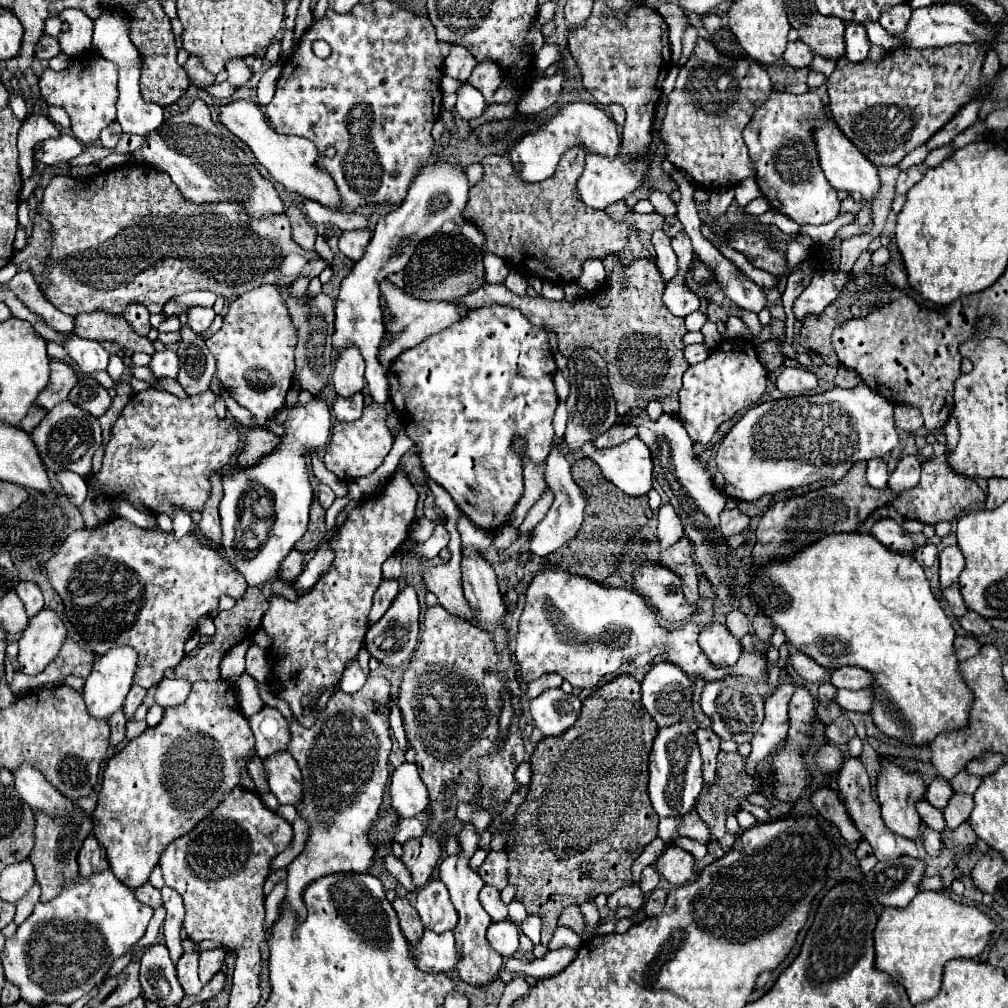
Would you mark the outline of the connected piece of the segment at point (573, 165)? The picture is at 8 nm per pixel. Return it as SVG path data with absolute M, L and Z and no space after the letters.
M569 148L561 158L557 172L539 184L520 181L520 174L514 172L514 165L507 154L485 156L481 160L483 180L471 188L469 204L465 210L465 216L469 216L469 220L487 236L485 248L505 258L511 268L519 268L525 274L535 274L555 282L571 282L573 278L577 278L581 274L581 264L585 258L603 258L609 252L615 254L623 250L637 216L633 212L627 212L625 222L613 222L607 212L597 212L577 200L575 182L583 172L585 156L587 152L583 152L581 148Z

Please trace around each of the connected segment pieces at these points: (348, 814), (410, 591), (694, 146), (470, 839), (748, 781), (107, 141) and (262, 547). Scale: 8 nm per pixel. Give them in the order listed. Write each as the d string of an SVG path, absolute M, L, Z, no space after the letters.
M369 676L365 686L355 694L345 694L343 690L335 690L313 726L305 728L297 720L289 724L291 730L289 752L297 760L305 784L305 796L301 796L301 804L297 804L295 808L297 814L309 826L309 838L305 850L287 866L285 902L289 904L289 908L295 912L299 920L305 920L303 890L307 888L309 882L335 872L369 872L377 860L377 848L371 844L369 834L379 814L383 790L389 778L387 772L387 762L391 754L389 708L387 708L389 696L391 696L389 680L379 676Z
M405 586L399 592L399 598L395 598L391 608L385 612L385 616L377 624L373 624L369 628L367 638L365 638L367 640L367 650L381 664L401 666L413 654L417 638L419 638L419 602L417 602L415 588L413 586Z
M699 38L687 64L679 68L675 90L671 94L671 116L665 116L663 128L661 128L661 138L671 148L667 156L669 162L685 170L687 174L691 174L695 184L705 190L731 188L731 186L737 186L741 180L755 176L755 168L753 168L753 162L749 160L741 132L749 124L753 112L769 98L769 90L773 90L773 86L769 84L771 84L769 74L757 62L731 60L719 54L711 42Z
M463 824L461 826L461 834L459 834L459 844L461 844L461 854L457 856L447 856L441 866L439 866L439 878L445 882L449 894L451 894L451 900L459 912L459 922L457 922L457 928L453 928L453 934L455 934L455 944L457 944L457 954L461 956L461 960L457 962L457 974L463 982L471 984L471 986L477 986L481 990L487 990L487 986L497 978L501 966L503 966L503 956L497 954L487 938L485 938L485 932L491 924L491 918L489 914L485 912L485 908L481 906L479 902L479 890L483 888L483 880L477 872L473 872L469 868L469 858L473 856L473 852L477 850L477 844L479 844L479 836L475 834L473 826L469 824Z
M719 752L713 788L709 788L709 792L705 792L705 788L703 788L703 790L701 790L701 796L697 798L697 804L695 804L699 816L701 816L701 818L709 824L709 828L711 828L711 834L713 834L711 840L721 840L721 838L723 838L727 812L737 814L737 812L741 810L741 808L739 808L739 802L741 802L741 800L747 800L747 796L753 794L753 792L761 792L763 788L765 788L765 782L761 782L761 778L749 778L749 776L745 774L743 758L741 758L739 752Z
M117 122L109 124L107 128L101 130L101 136L99 136L101 146L105 146L105 148L115 148L117 142L119 142L119 138L121 138L121 134L123 134L123 132L121 132L121 126L119 126Z
M315 396L305 406L293 406L285 426L287 436L281 438L281 446L273 454L261 458L261 462L251 468L237 468L231 476L221 478L225 492L219 504L223 554L227 556L227 562L245 576L247 586L261 586L277 580L279 564L307 530L309 506L313 498L307 470L307 448L317 448L329 442L331 412L327 402Z

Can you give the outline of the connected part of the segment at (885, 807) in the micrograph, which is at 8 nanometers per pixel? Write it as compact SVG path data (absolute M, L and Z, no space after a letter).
M883 762L879 772L881 778L877 784L877 796L885 826L895 834L917 840L921 818L917 814L915 802L923 798L921 776L913 776L893 762Z

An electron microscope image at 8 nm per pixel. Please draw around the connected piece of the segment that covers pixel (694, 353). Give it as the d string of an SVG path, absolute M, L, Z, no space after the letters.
M693 344L693 346L687 346L685 348L685 358L687 358L689 364L703 362L709 354L711 354L711 348L705 346L705 344Z

